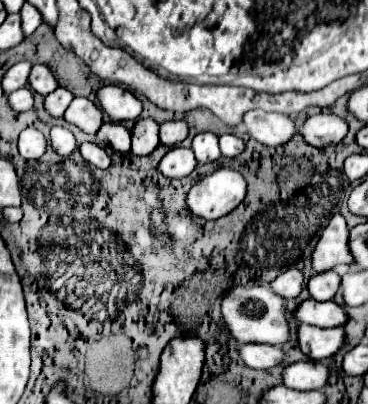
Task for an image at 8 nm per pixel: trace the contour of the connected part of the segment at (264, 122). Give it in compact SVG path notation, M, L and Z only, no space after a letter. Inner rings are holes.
M248 111L248 115L244 115L244 123L248 133L260 141L262 145L270 145L270 147L278 147L288 143L294 133L294 119L284 115L284 113L268 113L268 111Z

